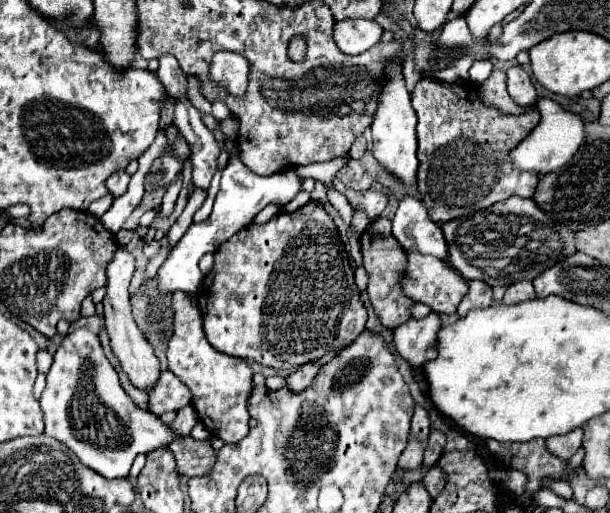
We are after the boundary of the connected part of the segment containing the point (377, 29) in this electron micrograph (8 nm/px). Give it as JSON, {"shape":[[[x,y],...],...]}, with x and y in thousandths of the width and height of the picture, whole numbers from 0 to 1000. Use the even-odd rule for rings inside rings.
{"shape":[[[574,37],[574,41],[551,45],[548,80],[561,103],[587,107],[587,103],[613,92],[623,80],[626,64],[630,64],[630,57],[616,41],[603,41],[603,37],[577,41]]]}

